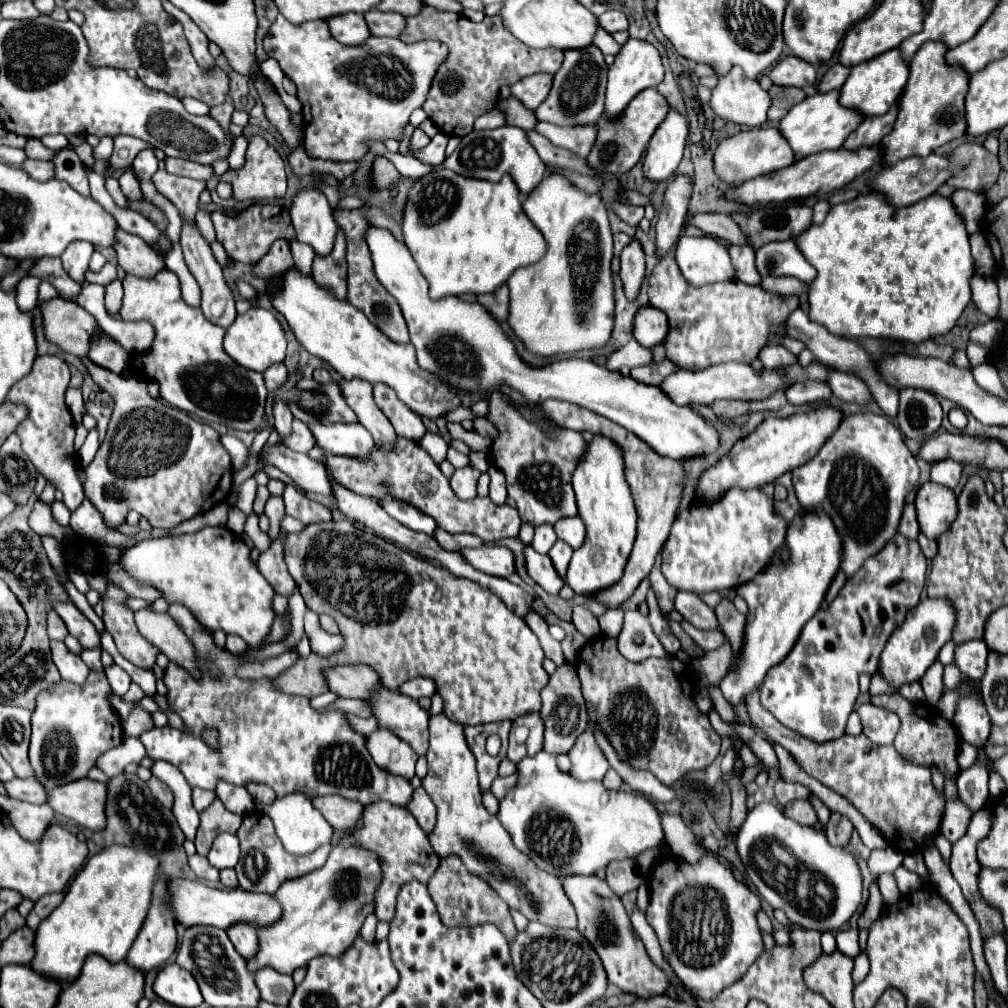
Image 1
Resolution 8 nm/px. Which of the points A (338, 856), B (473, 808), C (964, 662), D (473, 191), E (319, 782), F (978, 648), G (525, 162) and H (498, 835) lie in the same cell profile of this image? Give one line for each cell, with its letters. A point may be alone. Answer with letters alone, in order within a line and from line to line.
A
B H
C F
D
E
G

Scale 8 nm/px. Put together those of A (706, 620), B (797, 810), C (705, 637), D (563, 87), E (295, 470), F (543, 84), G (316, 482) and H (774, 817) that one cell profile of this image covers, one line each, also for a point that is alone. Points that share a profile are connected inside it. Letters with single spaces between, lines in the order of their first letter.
A
B
C
D
E G
F
H

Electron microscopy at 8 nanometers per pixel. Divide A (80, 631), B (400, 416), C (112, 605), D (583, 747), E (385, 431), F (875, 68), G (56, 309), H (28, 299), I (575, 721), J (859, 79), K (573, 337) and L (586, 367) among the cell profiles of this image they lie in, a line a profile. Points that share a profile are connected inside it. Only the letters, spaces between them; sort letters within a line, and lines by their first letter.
A
B
C
D
E
F J
G
H
I
K
L

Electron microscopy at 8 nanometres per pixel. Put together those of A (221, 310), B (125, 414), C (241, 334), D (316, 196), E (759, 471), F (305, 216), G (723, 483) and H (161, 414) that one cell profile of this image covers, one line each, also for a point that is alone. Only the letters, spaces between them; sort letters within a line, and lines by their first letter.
A
B H
C
D F
E G

